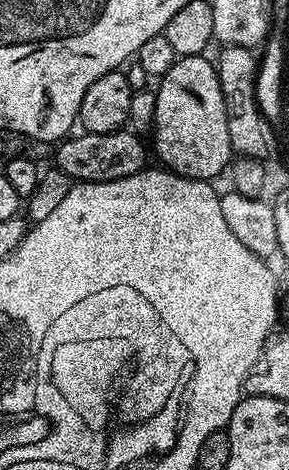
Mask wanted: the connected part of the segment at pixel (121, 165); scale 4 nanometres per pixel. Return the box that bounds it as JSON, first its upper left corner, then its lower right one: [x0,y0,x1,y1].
[53,127,147,183]

